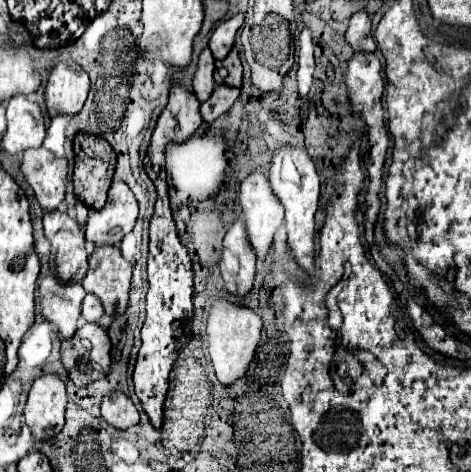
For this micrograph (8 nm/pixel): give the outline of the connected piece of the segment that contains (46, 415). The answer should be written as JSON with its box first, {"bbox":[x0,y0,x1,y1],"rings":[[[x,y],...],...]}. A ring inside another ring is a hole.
{"bbox":[25,374,67,440],"rings":[[[45,374],[37,378],[29,390],[25,406],[25,424],[33,438],[47,440],[55,436],[65,422],[67,388],[57,374]]]}

